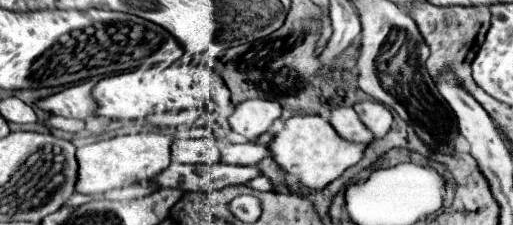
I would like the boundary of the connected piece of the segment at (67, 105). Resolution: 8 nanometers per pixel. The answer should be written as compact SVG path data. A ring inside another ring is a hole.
M86 81L86 83L78 83L72 85L48 99L38 101L38 105L42 109L46 109L48 113L56 113L56 115L64 115L64 117L80 117L80 119L88 119L92 115L92 111L96 111L96 101L92 99L90 91L94 87L94 81Z

